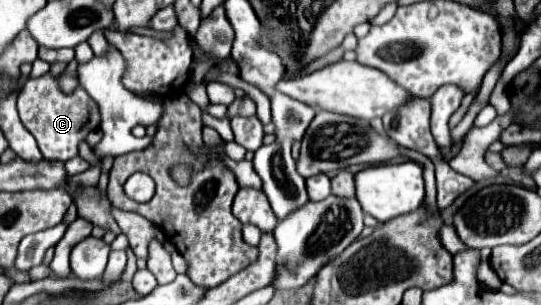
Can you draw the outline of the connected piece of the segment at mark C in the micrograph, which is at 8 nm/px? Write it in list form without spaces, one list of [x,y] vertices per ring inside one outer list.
[[[45,74],[35,80],[27,80],[23,86],[19,98],[17,98],[17,110],[19,118],[25,124],[25,128],[35,136],[39,150],[43,158],[47,160],[69,160],[77,156],[77,144],[87,138],[91,130],[95,130],[101,122],[97,104],[81,90],[81,86],[73,94],[63,94],[59,90],[57,78],[51,74]]]

